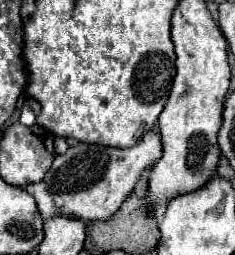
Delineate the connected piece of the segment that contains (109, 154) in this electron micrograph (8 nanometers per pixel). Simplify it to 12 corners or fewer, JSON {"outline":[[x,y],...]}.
{"outline":[[77,143],[27,185],[43,219],[109,219],[161,159],[129,149]]}

